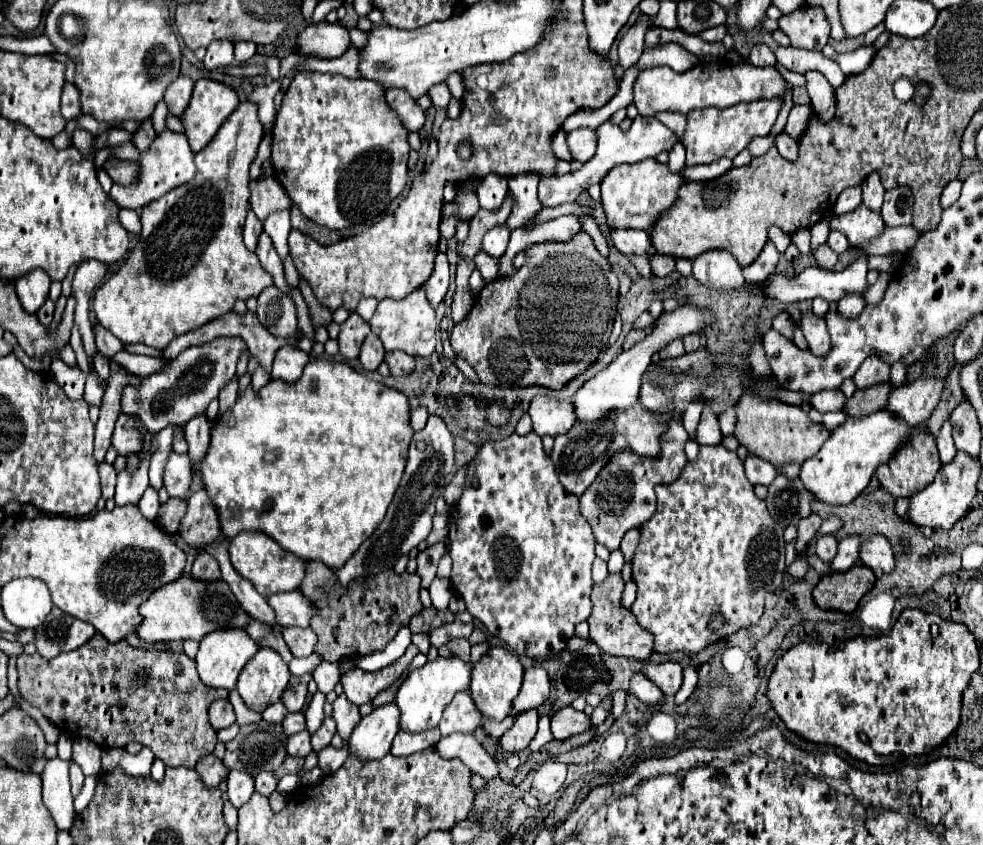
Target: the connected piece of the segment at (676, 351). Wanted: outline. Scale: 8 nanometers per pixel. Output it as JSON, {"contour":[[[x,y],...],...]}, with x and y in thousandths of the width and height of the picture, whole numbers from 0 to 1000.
{"contour":[[[688,400],[684,402],[684,407],[680,407],[678,412],[671,414],[671,424],[678,426],[678,424],[688,424],[688,421],[694,421],[696,419],[696,405],[694,400]]]}

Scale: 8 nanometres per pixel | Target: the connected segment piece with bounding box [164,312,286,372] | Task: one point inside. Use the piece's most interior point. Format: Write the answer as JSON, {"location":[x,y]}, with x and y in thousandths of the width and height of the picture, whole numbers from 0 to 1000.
{"location":[266,406]}

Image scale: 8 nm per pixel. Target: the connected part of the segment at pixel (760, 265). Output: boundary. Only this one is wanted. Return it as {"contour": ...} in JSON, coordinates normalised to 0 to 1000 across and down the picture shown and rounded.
{"contour":[[[781,286],[775,296],[775,301],[767,308],[767,312],[763,312],[761,317],[757,317],[757,329],[761,336],[777,336],[789,317],[791,310],[791,298],[785,291],[785,286]]]}

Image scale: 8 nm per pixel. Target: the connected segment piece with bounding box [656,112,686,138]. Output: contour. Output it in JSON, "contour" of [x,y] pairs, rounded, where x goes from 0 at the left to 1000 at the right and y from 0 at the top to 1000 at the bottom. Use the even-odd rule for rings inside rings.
{"contour":[[[673,133],[673,137],[667,137],[667,140],[671,140],[673,147],[678,147],[684,156],[688,156],[690,163],[696,161],[696,154],[698,154],[698,137],[694,137],[694,135],[690,135],[690,133]]]}

